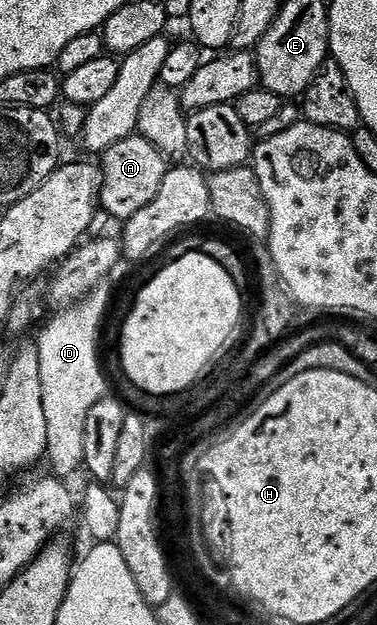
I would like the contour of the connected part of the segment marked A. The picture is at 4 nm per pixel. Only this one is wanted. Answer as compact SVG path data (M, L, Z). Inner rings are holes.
M131 135L123 138L123 142L115 142L103 153L99 160L101 173L101 191L99 193L99 208L102 213L114 216L118 222L124 222L136 214L159 194L159 186L163 186L163 178L169 172L170 161L147 138Z

